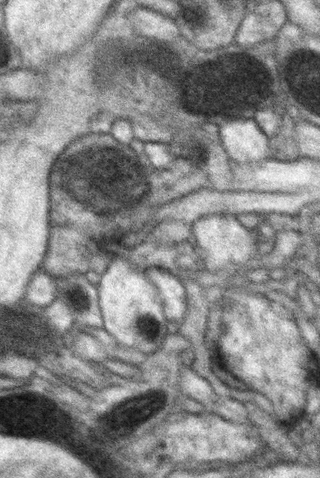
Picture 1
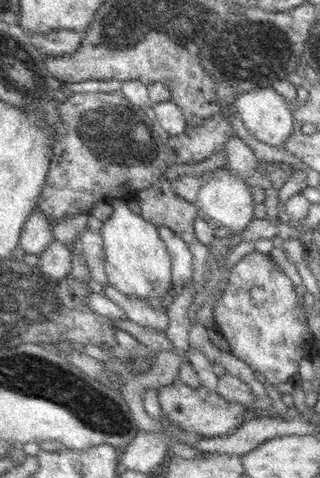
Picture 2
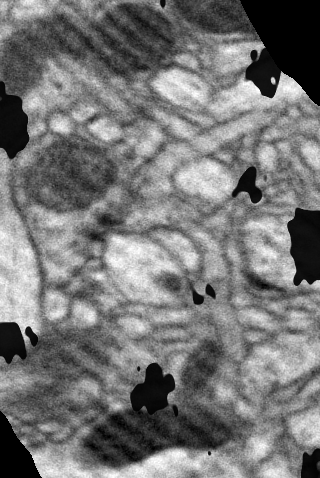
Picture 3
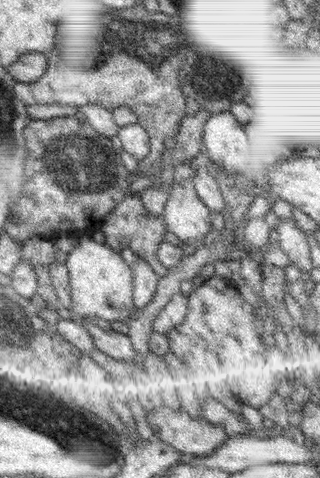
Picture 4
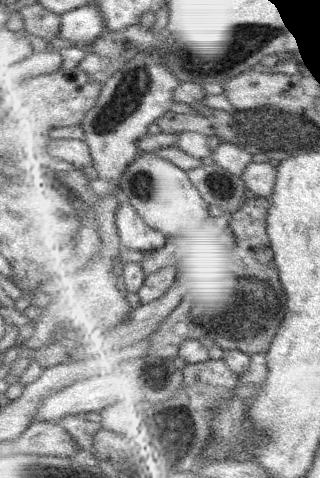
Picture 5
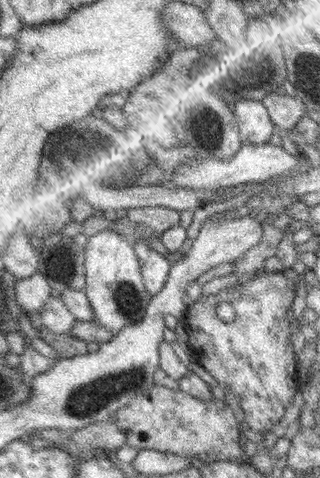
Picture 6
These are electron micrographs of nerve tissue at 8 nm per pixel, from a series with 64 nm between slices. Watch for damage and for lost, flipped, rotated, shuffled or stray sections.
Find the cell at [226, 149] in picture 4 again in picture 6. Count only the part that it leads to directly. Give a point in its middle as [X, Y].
[253, 122]

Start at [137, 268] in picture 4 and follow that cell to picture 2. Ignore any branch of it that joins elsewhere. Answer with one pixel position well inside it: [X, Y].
[181, 262]

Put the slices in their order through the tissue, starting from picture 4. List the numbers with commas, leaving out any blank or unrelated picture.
4, 2, 3, 1, 5, 6

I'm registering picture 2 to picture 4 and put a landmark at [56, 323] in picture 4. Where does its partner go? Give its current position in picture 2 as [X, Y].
[96, 301]

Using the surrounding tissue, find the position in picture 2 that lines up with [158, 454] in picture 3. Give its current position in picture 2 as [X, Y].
[41, 403]

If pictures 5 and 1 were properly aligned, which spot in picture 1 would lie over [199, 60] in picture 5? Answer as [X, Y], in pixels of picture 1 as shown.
[36, 415]

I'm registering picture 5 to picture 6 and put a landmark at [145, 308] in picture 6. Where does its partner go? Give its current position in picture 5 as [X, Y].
[125, 184]

